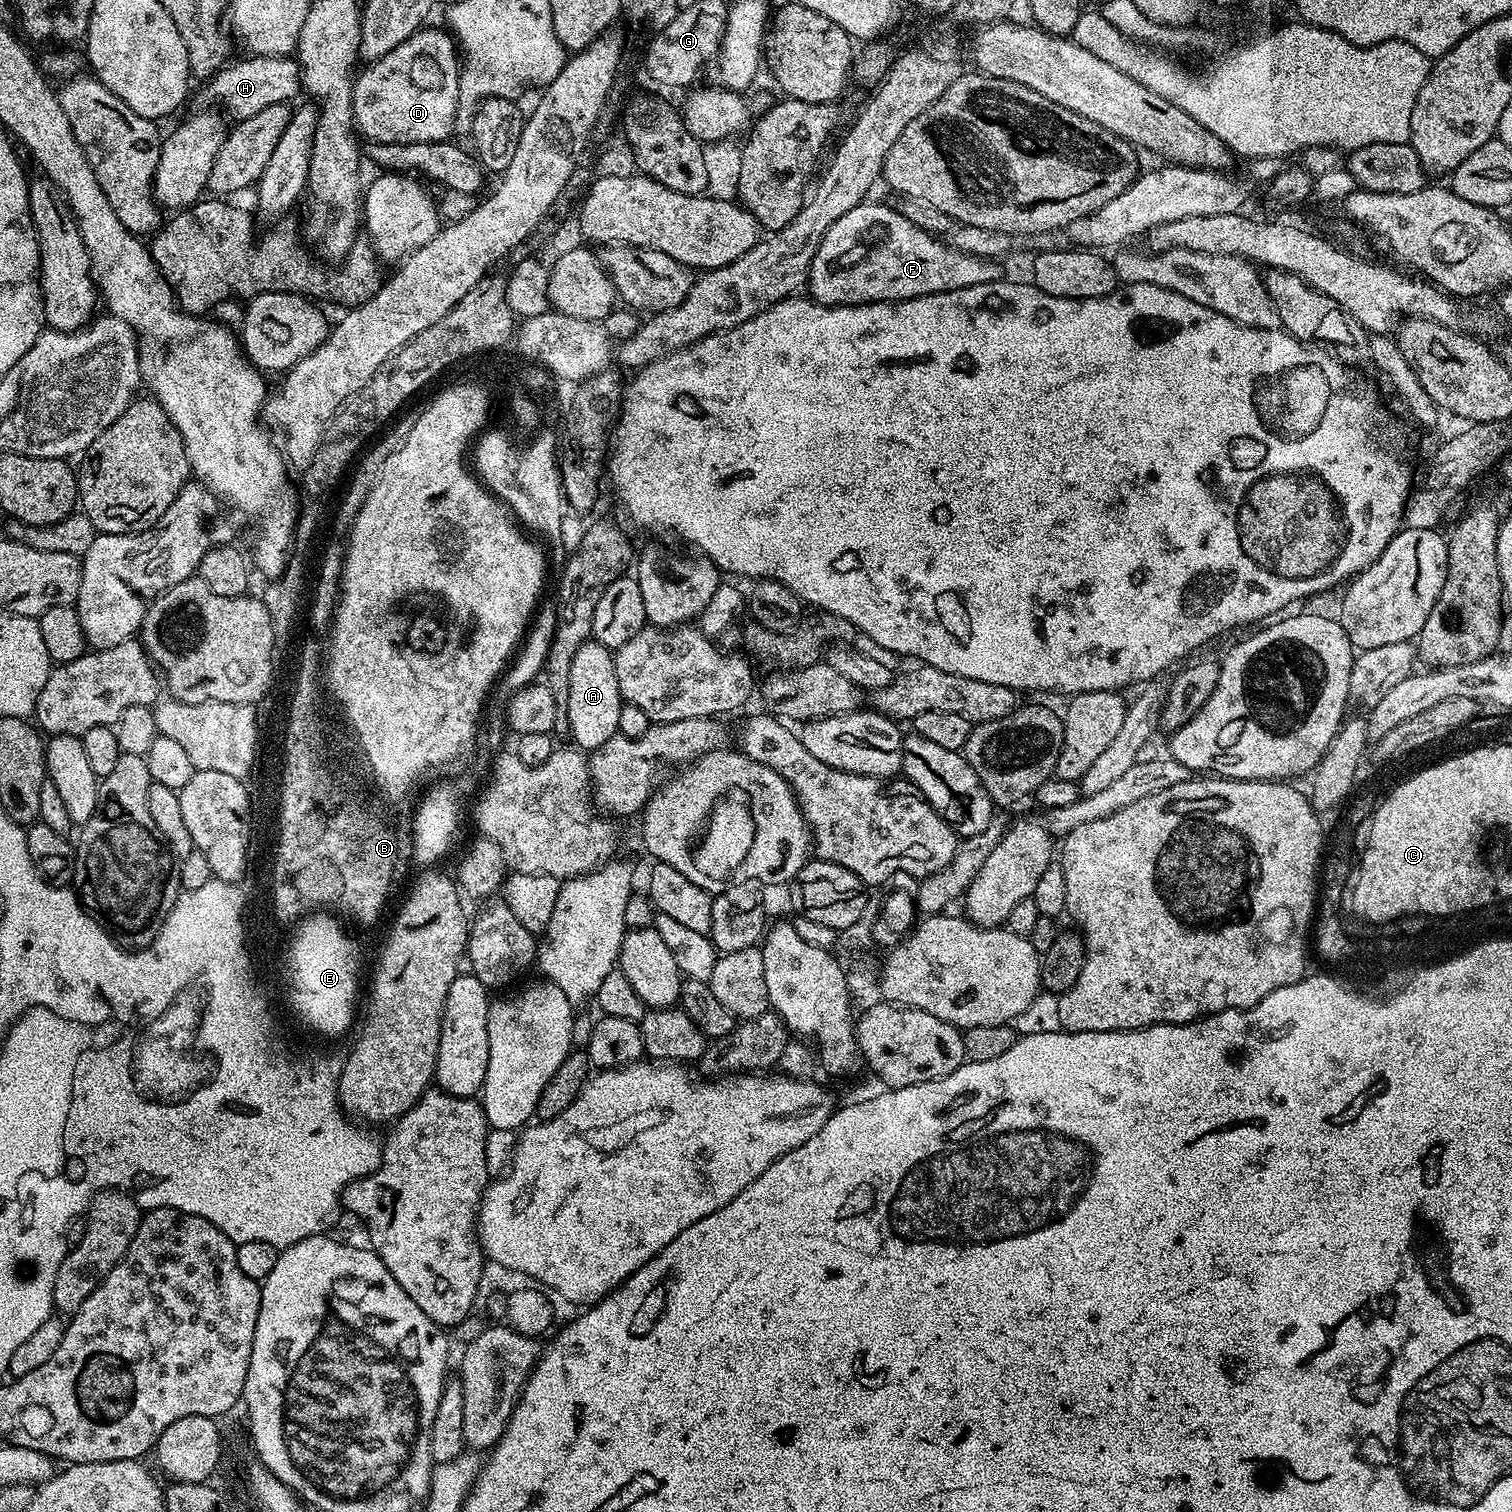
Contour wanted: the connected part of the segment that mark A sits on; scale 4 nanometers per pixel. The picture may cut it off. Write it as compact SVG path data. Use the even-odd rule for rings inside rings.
M595 642L582 643L570 662L568 691L568 728L577 749L595 750L617 735L622 705L613 653Z

